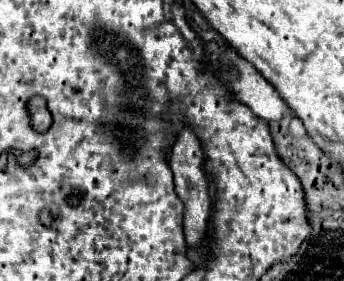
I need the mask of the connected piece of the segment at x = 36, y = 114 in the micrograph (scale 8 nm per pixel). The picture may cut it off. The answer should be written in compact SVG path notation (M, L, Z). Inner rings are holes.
M34 96L28 102L28 114L30 114L30 122L32 128L36 132L46 132L52 126L52 114L46 108L46 102L42 96Z

